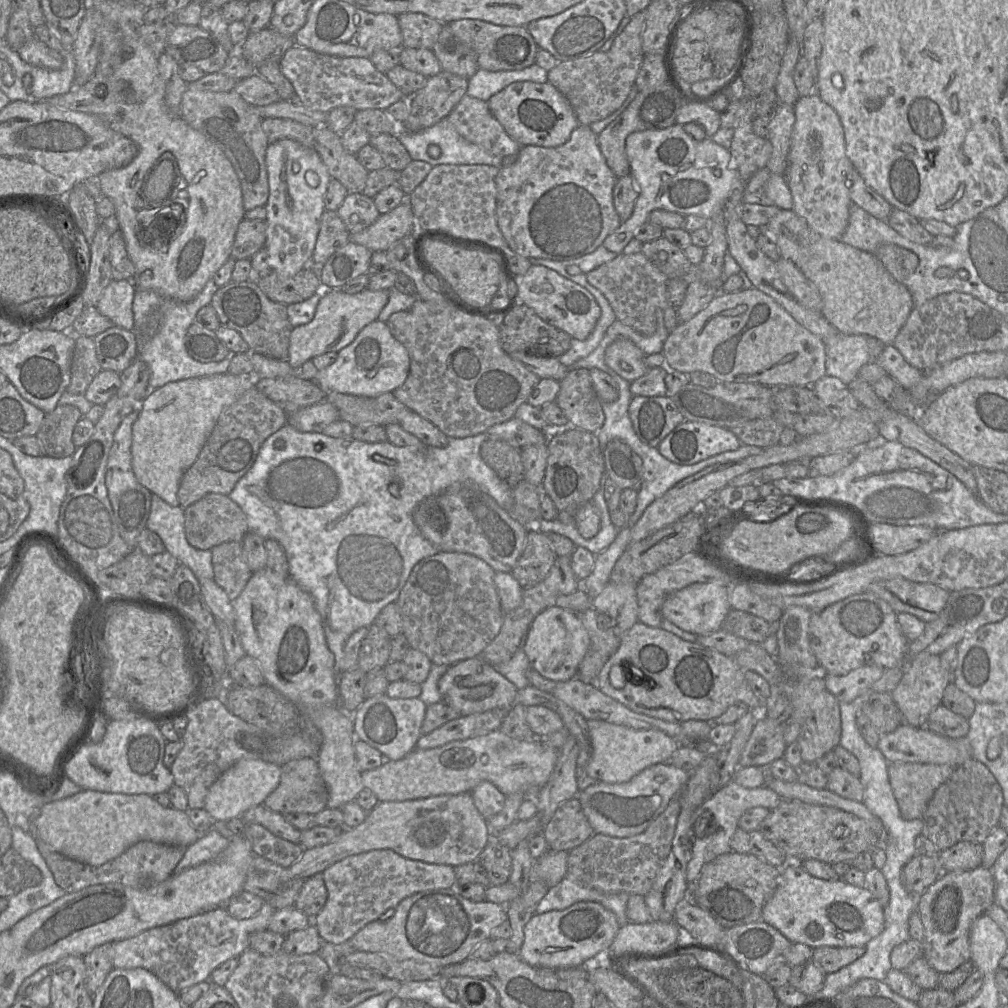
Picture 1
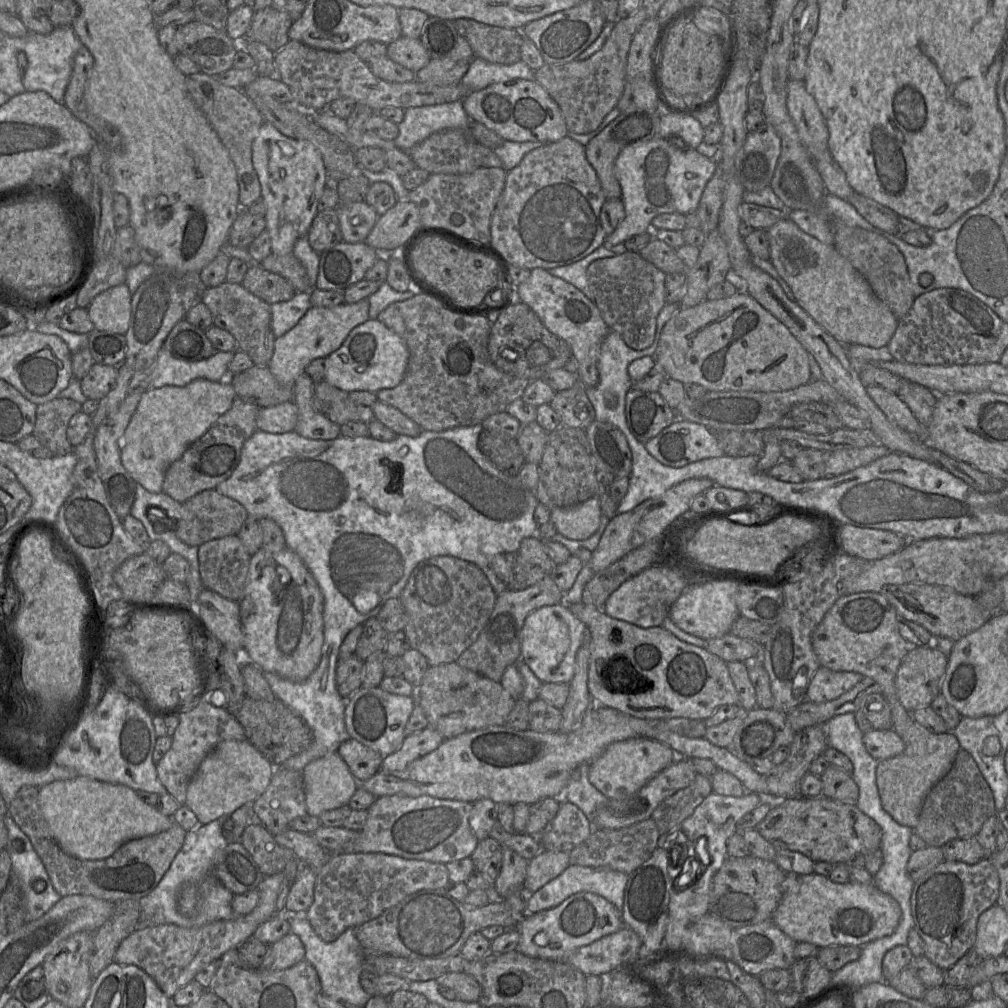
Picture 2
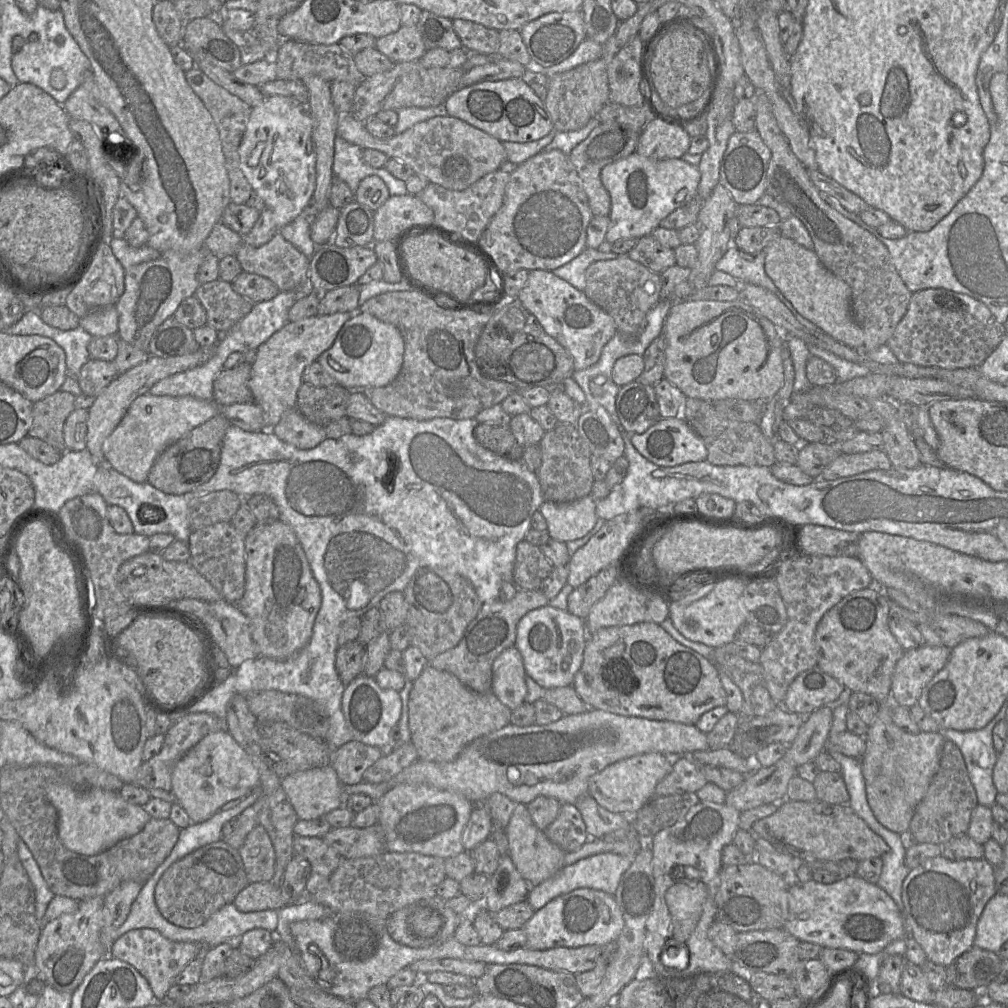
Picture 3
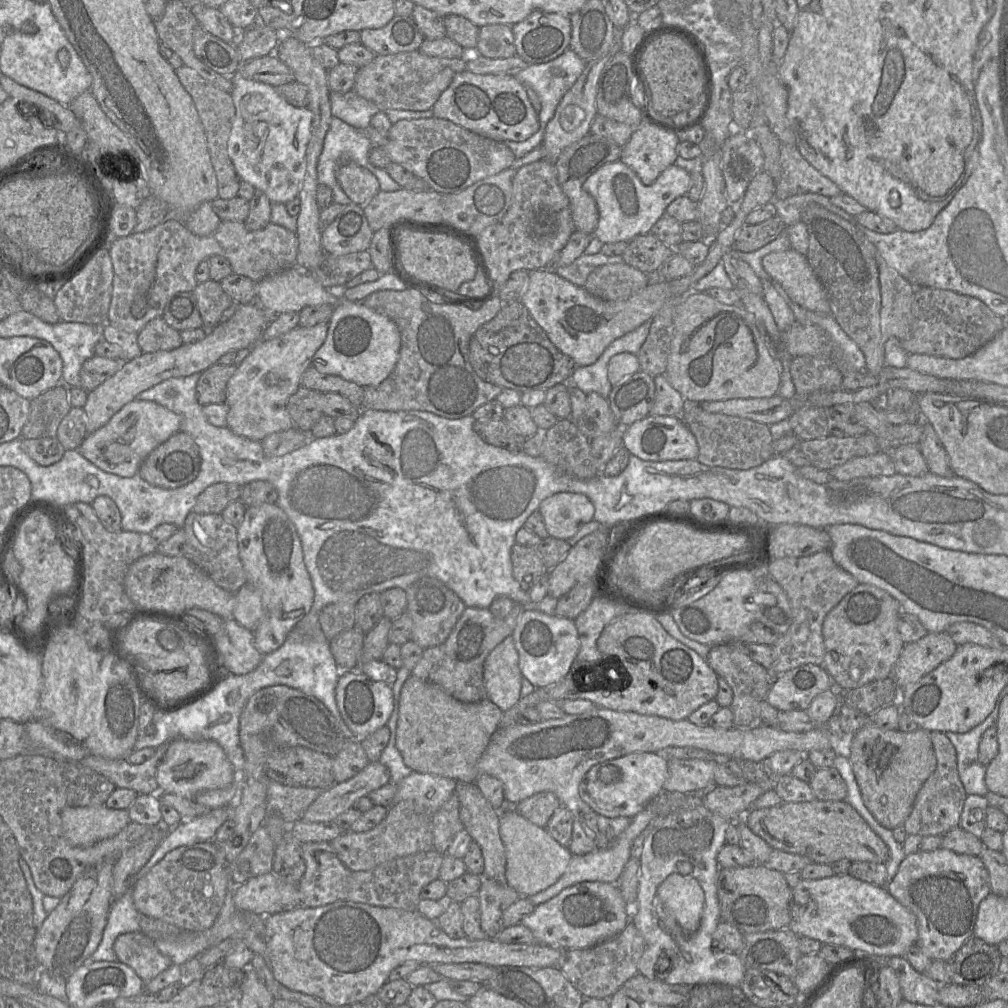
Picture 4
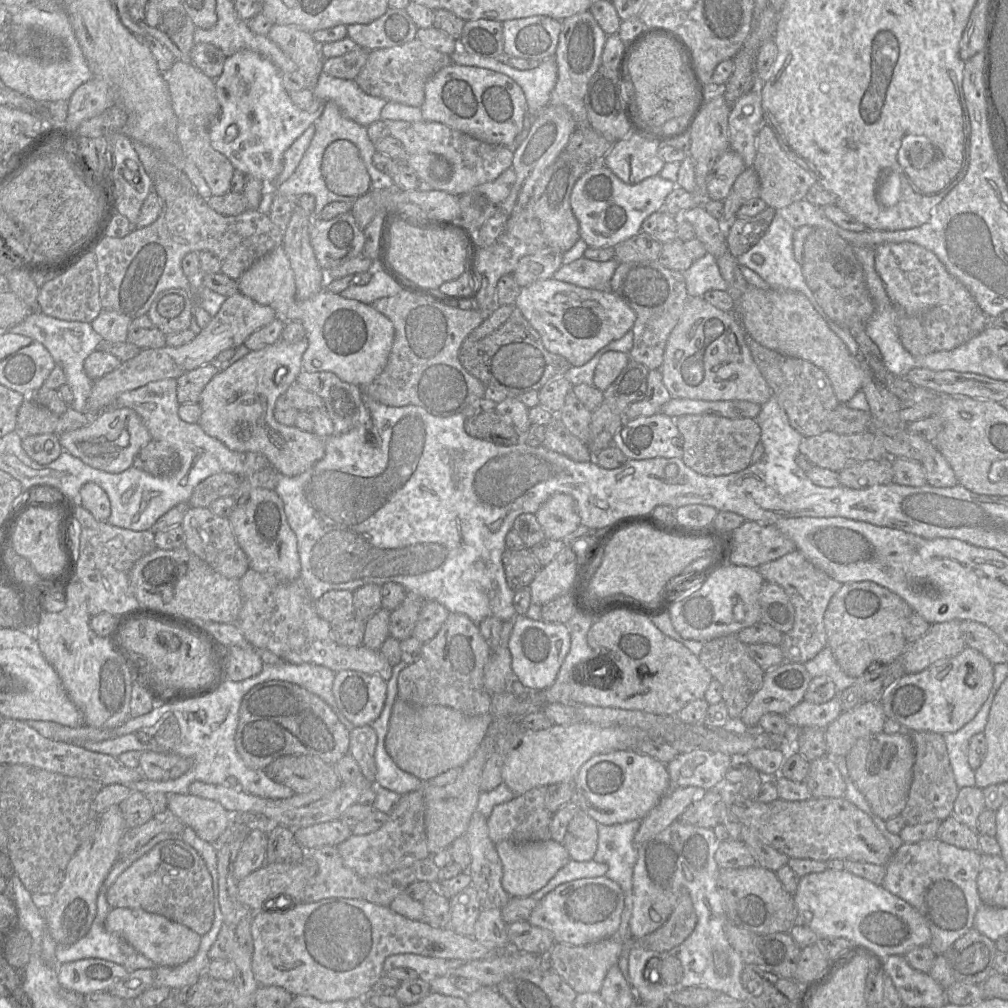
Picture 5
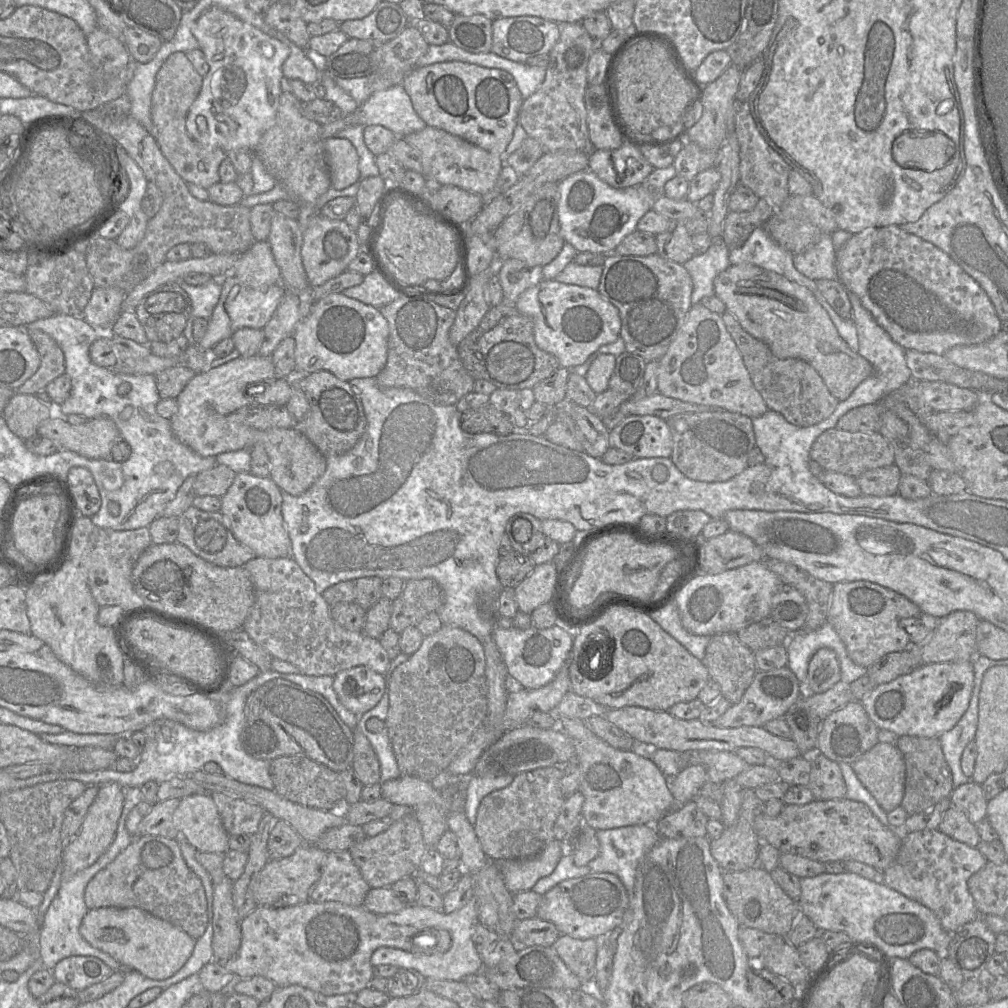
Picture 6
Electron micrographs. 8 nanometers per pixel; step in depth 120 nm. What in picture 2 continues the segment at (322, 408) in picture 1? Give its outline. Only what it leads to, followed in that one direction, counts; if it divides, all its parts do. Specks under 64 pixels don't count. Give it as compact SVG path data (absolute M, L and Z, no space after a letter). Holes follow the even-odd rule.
M293 401L260 408L257 428L268 433L293 432L298 420L298 409Z

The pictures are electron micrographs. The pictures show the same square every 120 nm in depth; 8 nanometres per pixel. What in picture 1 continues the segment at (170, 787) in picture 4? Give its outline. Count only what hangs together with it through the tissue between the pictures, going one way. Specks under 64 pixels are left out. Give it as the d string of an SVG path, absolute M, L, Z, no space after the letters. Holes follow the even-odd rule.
M243 759L227 769L209 788L204 808L213 821L228 821L240 817L248 809L263 804L265 798L276 789L281 766L260 759Z

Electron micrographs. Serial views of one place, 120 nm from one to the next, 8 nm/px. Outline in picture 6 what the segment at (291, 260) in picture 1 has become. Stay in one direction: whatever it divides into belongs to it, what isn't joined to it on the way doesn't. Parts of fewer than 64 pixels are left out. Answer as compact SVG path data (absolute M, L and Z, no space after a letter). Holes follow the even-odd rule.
M211 7L205 11L197 19L197 21L193 23L191 32L198 41L199 49L201 49L205 55L206 61L209 64L209 71L203 77L201 90L188 112L186 119L187 132L198 142L206 146L218 147L224 152L236 149L246 149L252 151L257 145L261 136L275 124L280 96L283 90L286 89L286 79L283 76L282 65L290 53L288 46L286 46L281 41L268 36L258 28L243 22L236 16L218 7Z

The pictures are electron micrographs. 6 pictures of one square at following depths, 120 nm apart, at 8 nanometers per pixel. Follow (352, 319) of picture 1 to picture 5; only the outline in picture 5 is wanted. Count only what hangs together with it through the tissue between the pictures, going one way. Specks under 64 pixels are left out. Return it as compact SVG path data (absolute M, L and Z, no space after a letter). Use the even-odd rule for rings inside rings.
M304 337L296 344L282 340L261 350L250 351L227 369L216 374L201 393L199 426L230 450L263 454L280 474L294 477L318 462L325 453L324 440L314 432L286 426L274 418L277 399L296 383L302 370L302 356L308 347Z

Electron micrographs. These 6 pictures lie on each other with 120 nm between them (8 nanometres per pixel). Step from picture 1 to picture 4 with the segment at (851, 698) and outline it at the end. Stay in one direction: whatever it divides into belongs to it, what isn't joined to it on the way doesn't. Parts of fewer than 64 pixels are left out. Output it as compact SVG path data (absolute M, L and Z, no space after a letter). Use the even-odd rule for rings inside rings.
M805 664L774 676L765 700L778 711L807 710L822 692L834 689L822 666Z

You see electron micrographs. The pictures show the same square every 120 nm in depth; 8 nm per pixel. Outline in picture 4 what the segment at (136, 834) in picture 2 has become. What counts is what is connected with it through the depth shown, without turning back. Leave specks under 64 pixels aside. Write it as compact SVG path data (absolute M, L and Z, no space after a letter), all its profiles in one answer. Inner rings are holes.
M103 805L87 807L65 807L61 811L62 830L73 845L87 847L118 834L130 822L127 809L111 809Z

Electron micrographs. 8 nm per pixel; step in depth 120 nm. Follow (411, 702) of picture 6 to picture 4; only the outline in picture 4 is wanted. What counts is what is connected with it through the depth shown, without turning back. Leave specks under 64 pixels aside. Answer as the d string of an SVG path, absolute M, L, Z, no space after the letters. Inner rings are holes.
M514 604L508 616L498 619L487 608L466 607L446 641L424 649L420 661L411 670L411 675L439 685L452 697L464 703L475 703L487 698L484 662L489 653L513 633L518 617L524 609L525 607Z

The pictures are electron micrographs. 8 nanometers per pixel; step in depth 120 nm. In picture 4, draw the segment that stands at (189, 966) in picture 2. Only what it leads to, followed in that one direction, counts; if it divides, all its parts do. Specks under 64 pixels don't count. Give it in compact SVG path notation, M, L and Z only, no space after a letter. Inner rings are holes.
M140 931L120 935L114 942L114 951L118 961L131 967L145 984L173 965L171 959L159 951L155 941Z

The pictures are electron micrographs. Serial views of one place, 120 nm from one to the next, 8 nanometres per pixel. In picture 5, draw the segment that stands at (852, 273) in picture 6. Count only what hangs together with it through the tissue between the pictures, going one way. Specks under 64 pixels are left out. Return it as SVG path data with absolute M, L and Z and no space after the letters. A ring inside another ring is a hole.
M886 243L874 248L875 269L880 276L886 293L892 304L901 312L921 318L921 315L936 306L950 306L952 308L980 308L969 291L945 268L938 257L930 250L912 243Z

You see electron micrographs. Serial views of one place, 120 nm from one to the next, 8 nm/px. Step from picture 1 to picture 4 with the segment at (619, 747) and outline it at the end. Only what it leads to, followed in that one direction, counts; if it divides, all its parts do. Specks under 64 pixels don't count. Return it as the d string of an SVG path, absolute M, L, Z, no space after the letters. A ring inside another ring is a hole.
M636 752L594 765L579 784L579 795L598 815L633 818L664 790L669 760L658 753Z

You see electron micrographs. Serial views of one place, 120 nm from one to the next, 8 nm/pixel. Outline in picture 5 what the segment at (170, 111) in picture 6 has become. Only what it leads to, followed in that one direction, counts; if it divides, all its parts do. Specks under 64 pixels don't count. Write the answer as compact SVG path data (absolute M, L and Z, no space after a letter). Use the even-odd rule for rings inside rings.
M180 60L174 62L165 79L177 117L176 137L184 156L198 168L212 195L221 196L228 193L235 169L226 156L211 146L209 137L209 127L220 114L215 80L205 75L193 63Z

